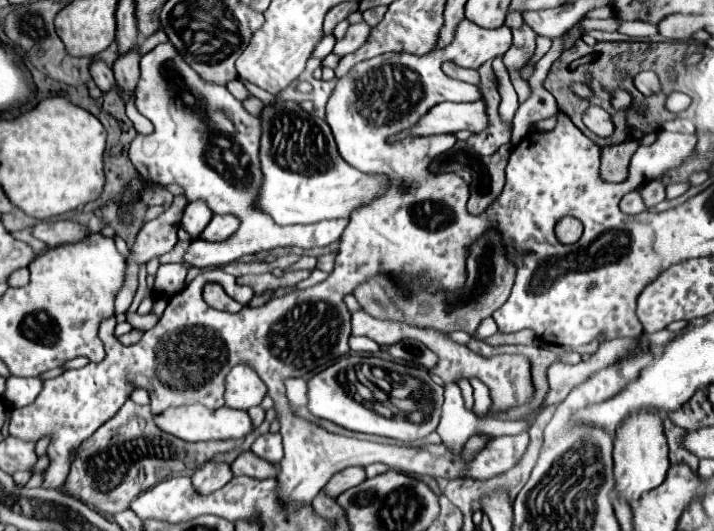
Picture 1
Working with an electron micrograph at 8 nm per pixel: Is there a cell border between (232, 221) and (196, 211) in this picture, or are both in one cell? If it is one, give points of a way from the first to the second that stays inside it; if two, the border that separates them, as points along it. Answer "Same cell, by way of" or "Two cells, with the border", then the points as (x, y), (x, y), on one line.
Two cells, with the border (199, 238), (199, 236), (203, 233), (203, 230), (205, 230), (207, 224), (209, 224), (211, 218), (214, 215)

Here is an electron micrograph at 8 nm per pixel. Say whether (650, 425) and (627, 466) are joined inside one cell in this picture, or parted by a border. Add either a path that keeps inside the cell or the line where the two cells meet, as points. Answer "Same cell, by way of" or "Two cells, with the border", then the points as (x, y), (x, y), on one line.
Same cell, by way of (635, 457)

